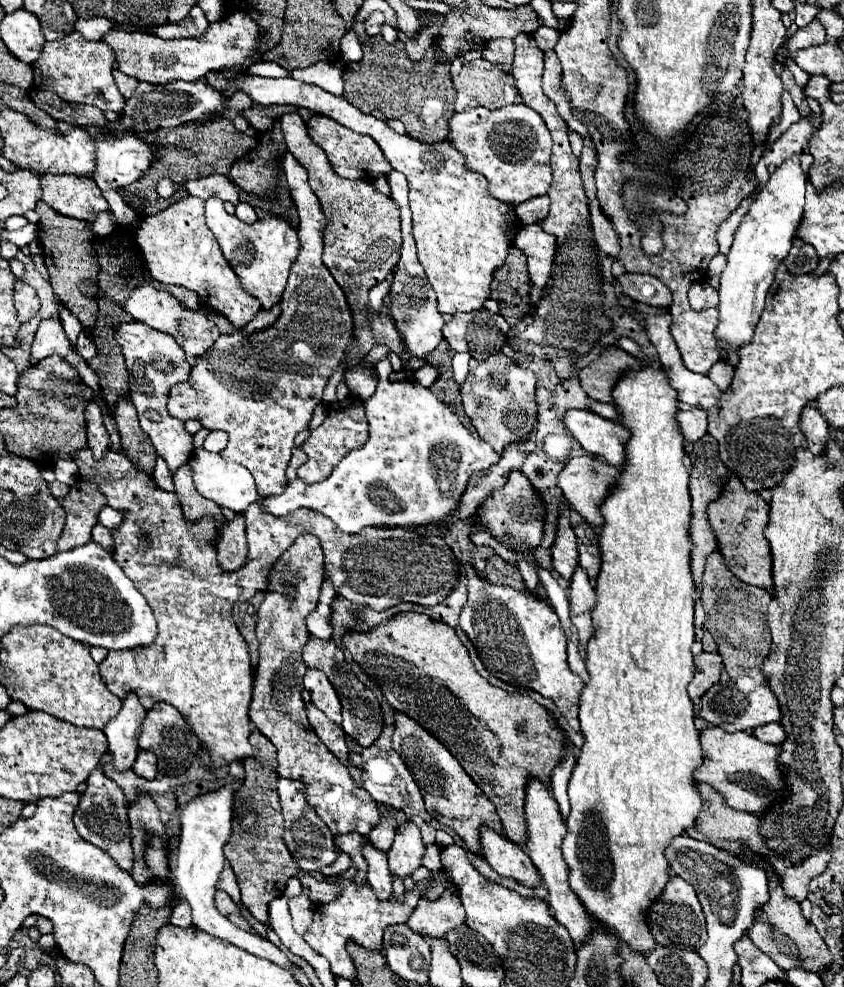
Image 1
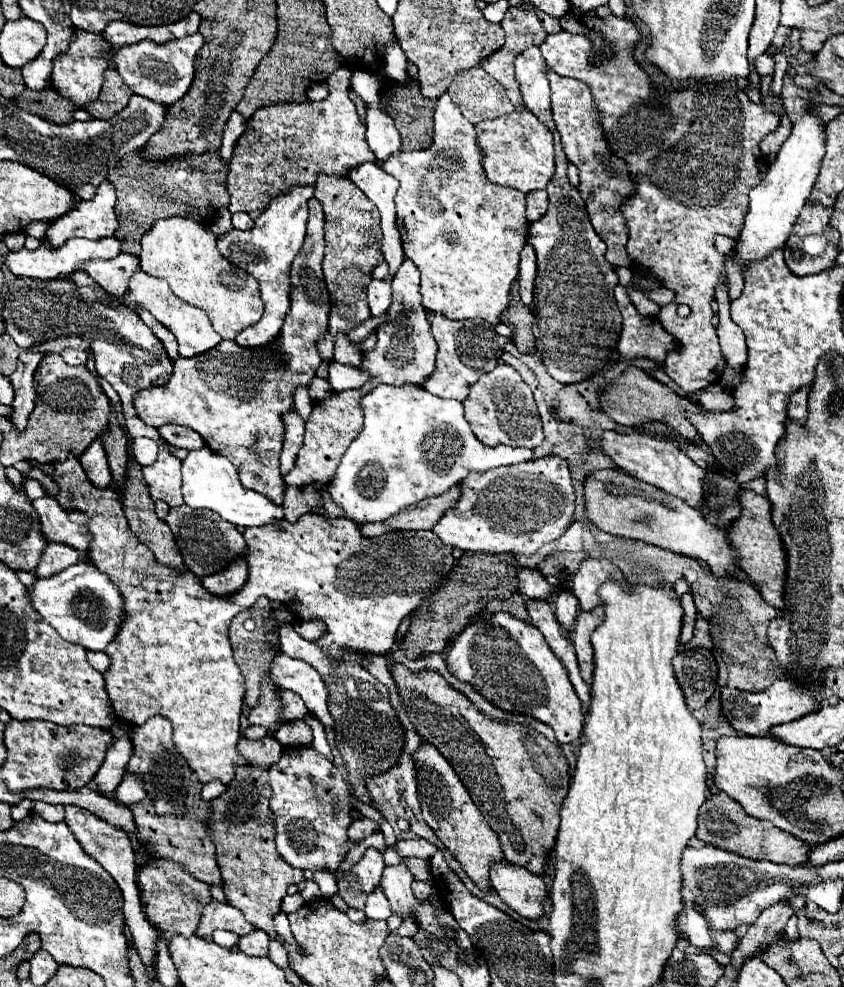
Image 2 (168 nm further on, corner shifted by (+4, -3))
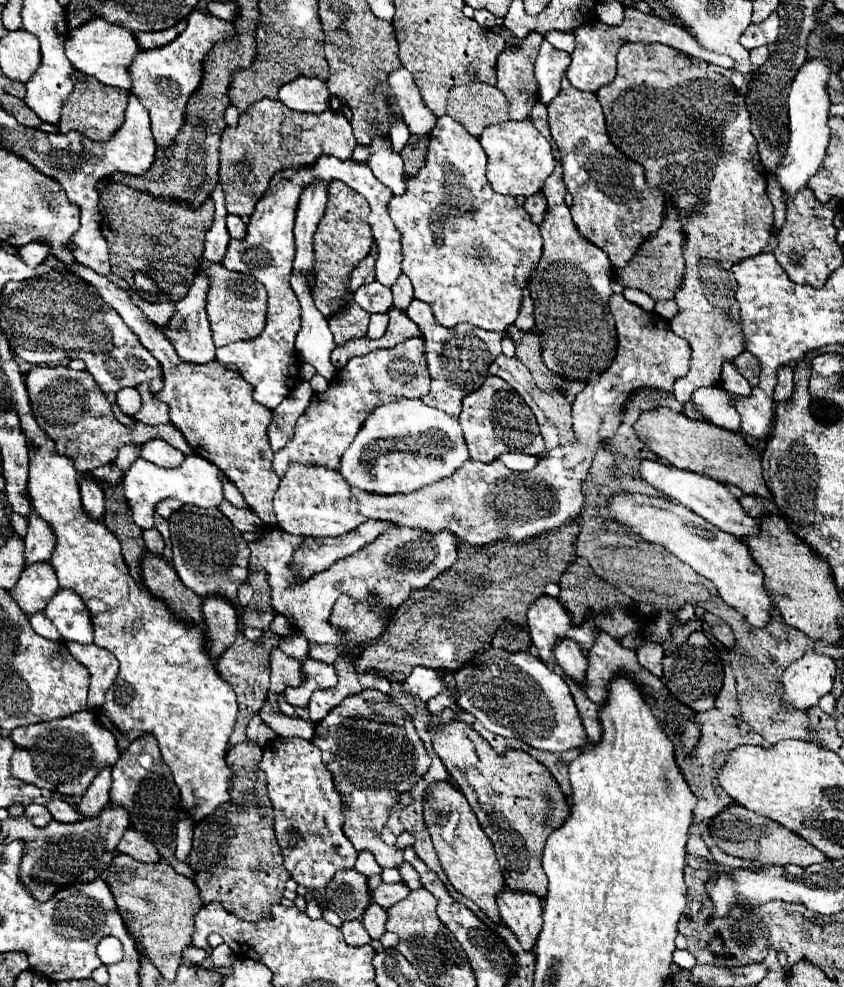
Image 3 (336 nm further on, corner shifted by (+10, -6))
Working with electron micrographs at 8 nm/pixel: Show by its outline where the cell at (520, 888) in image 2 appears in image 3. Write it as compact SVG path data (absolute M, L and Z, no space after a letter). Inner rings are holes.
M503 890L497 896L497 906L503 924L517 936L523 950L531 950L539 938L543 918L541 918L541 898L533 894L521 894L513 890Z

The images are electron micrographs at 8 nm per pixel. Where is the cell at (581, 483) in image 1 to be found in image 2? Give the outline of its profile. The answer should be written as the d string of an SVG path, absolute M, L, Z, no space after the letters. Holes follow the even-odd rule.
M601 469L593 471L583 481L583 499L585 499L585 521L593 523L597 529L621 535L629 539L641 539L645 543L669 549L677 555L695 557L707 563L715 575L737 575L737 551L727 541L725 529L711 527L701 513L687 505L683 499L677 499L649 483L637 481L619 469Z

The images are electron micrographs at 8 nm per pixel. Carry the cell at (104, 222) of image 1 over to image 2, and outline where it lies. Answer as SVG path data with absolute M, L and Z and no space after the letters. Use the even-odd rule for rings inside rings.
M105 179L91 201L77 203L75 211L69 211L61 219L57 219L45 237L49 237L53 247L61 247L65 241L73 237L85 237L85 239L103 239L111 237L119 221L113 213L113 201L115 201L115 189L111 187L109 179Z

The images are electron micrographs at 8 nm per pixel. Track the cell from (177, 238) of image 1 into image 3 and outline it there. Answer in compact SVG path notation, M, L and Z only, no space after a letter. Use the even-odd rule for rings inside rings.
M201 260L197 272L205 272L211 278L211 290L207 294L207 316L213 330L215 346L225 346L231 342L257 338L265 326L267 316L267 292L261 282L251 274L237 274L227 270L223 264L209 264Z

